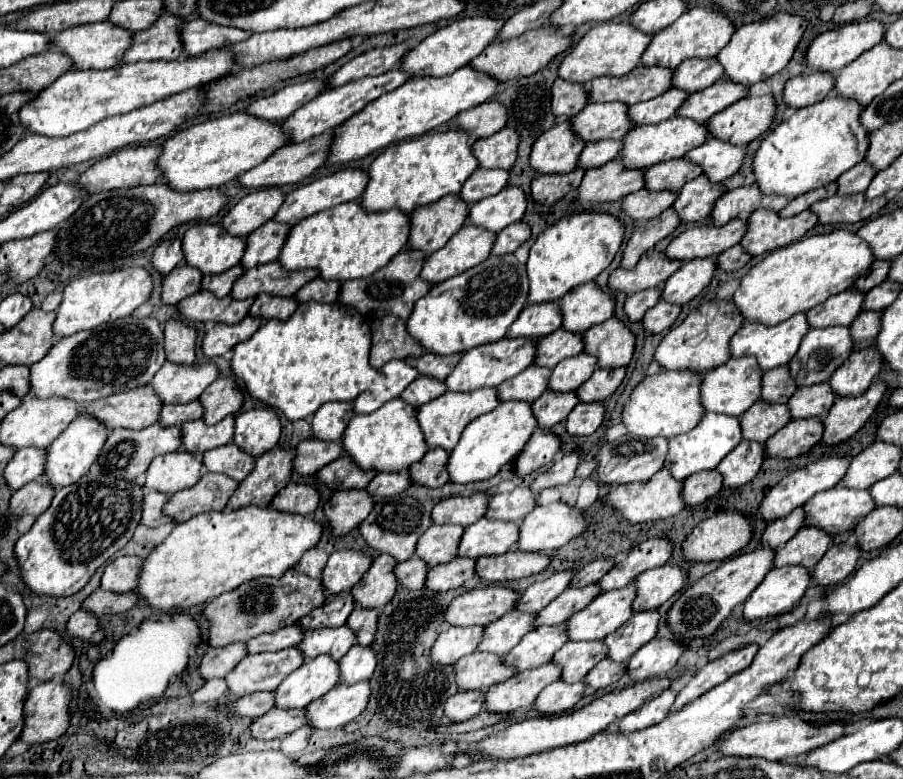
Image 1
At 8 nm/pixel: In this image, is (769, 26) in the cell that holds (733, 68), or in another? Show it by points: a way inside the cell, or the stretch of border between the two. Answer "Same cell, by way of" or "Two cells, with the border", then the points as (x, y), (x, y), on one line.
Same cell, by way of (733, 67), (744, 58)

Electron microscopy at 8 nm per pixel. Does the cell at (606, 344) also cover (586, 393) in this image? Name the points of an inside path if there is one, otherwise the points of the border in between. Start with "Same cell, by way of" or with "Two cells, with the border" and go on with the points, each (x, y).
Two cells, with the border (597, 368), (613, 369), (618, 367), (627, 367)

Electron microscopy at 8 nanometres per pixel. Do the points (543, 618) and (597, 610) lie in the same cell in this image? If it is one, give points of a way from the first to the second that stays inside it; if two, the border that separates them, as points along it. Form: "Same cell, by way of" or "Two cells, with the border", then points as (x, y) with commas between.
Two cells, with the border (564, 624), (574, 613), (584, 609), (586, 605), (589, 605), (595, 598), (598, 598), (601, 593)

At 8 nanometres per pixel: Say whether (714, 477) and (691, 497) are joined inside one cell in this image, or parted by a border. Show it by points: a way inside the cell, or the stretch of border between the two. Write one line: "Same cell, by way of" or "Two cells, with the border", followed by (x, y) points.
Same cell, by way of (690, 485)

